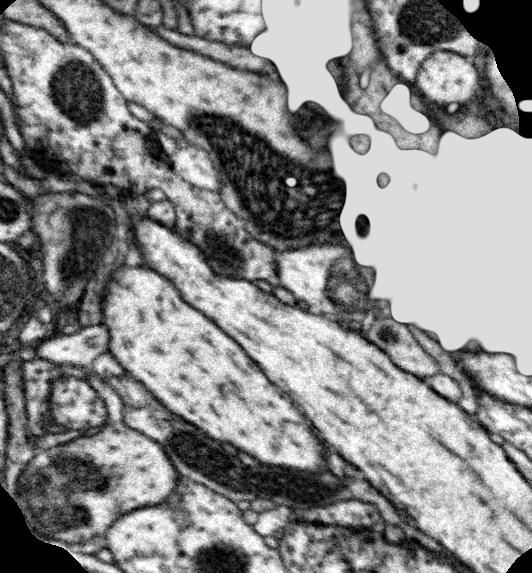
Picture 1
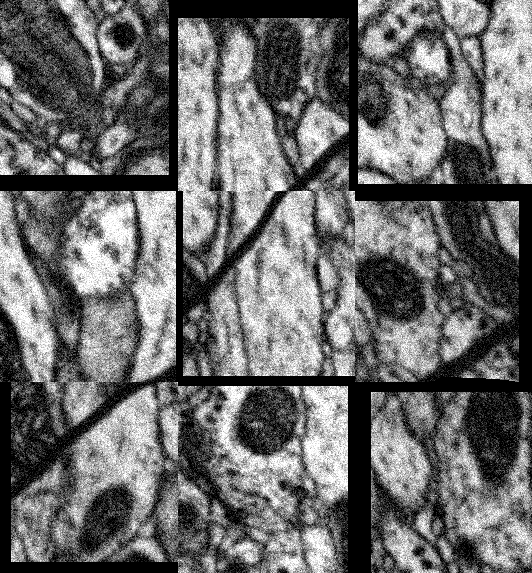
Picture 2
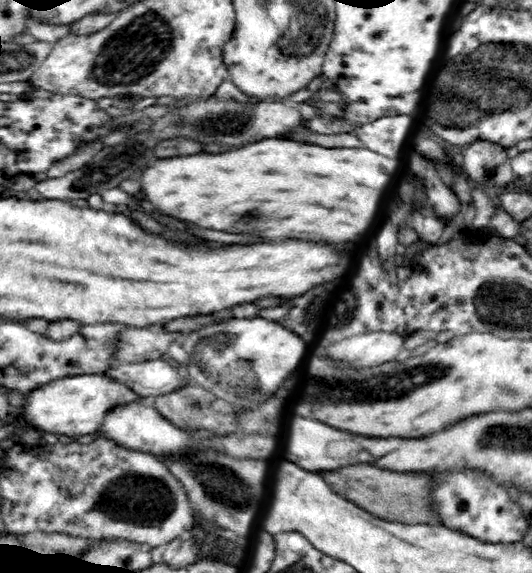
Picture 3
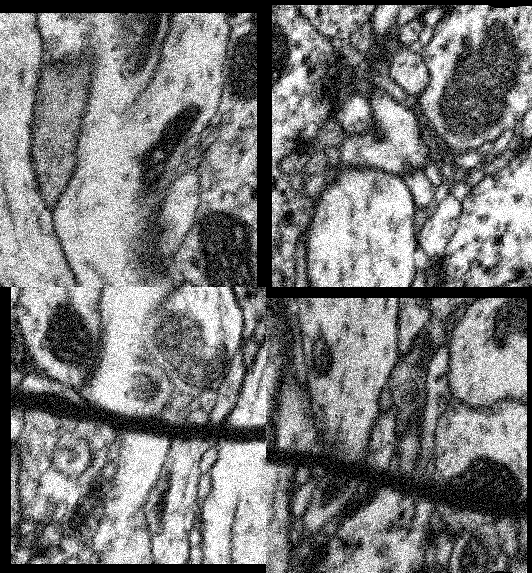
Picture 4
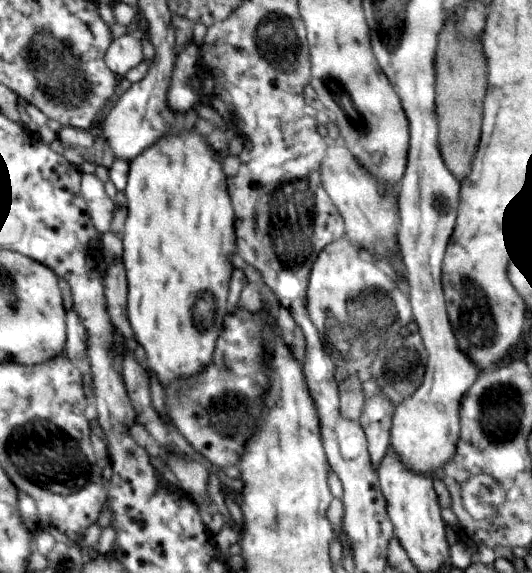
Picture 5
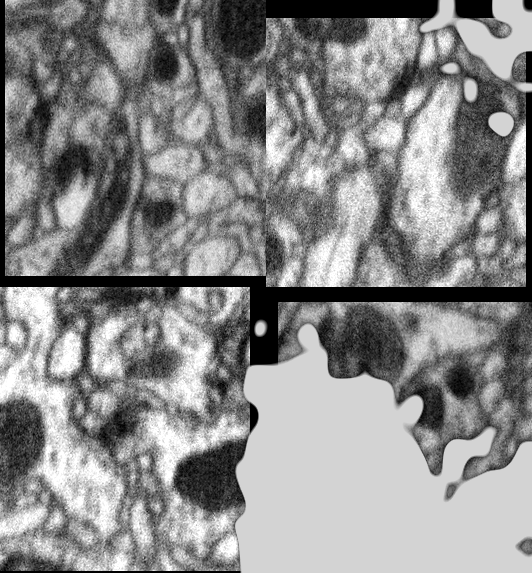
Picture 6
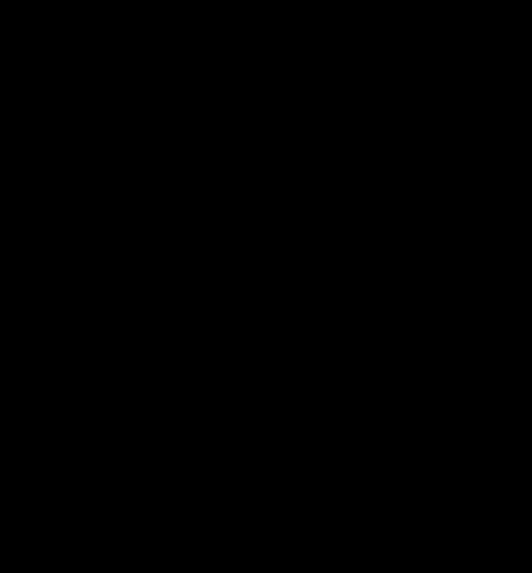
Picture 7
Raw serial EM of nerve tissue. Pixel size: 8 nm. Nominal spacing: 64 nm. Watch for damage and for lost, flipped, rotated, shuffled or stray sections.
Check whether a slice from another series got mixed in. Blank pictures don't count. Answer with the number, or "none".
6

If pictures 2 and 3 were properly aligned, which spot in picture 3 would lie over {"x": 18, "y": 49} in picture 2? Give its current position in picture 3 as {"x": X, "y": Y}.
{"x": 484, "y": 55}

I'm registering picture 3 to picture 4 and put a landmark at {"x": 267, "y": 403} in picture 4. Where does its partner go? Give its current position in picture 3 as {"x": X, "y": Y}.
{"x": 201, "y": 272}

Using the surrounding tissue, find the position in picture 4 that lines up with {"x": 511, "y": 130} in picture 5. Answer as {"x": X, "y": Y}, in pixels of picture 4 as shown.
{"x": 2, "y": 144}

